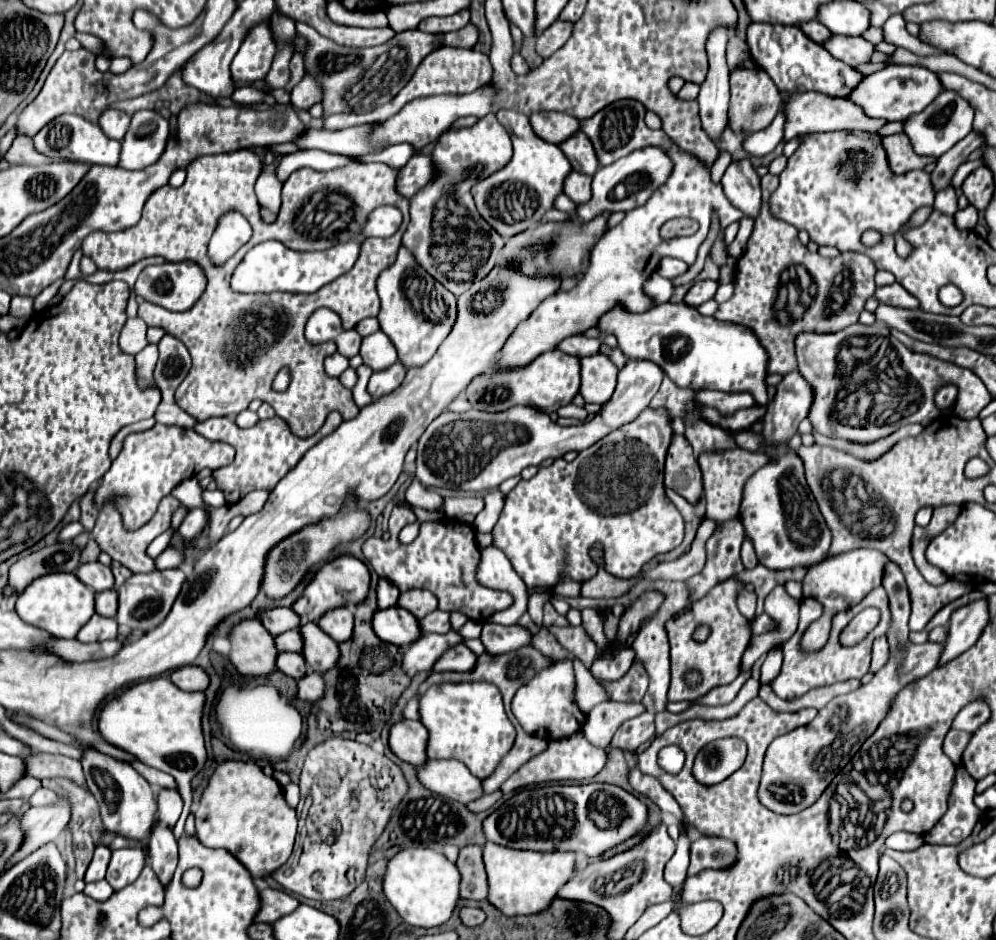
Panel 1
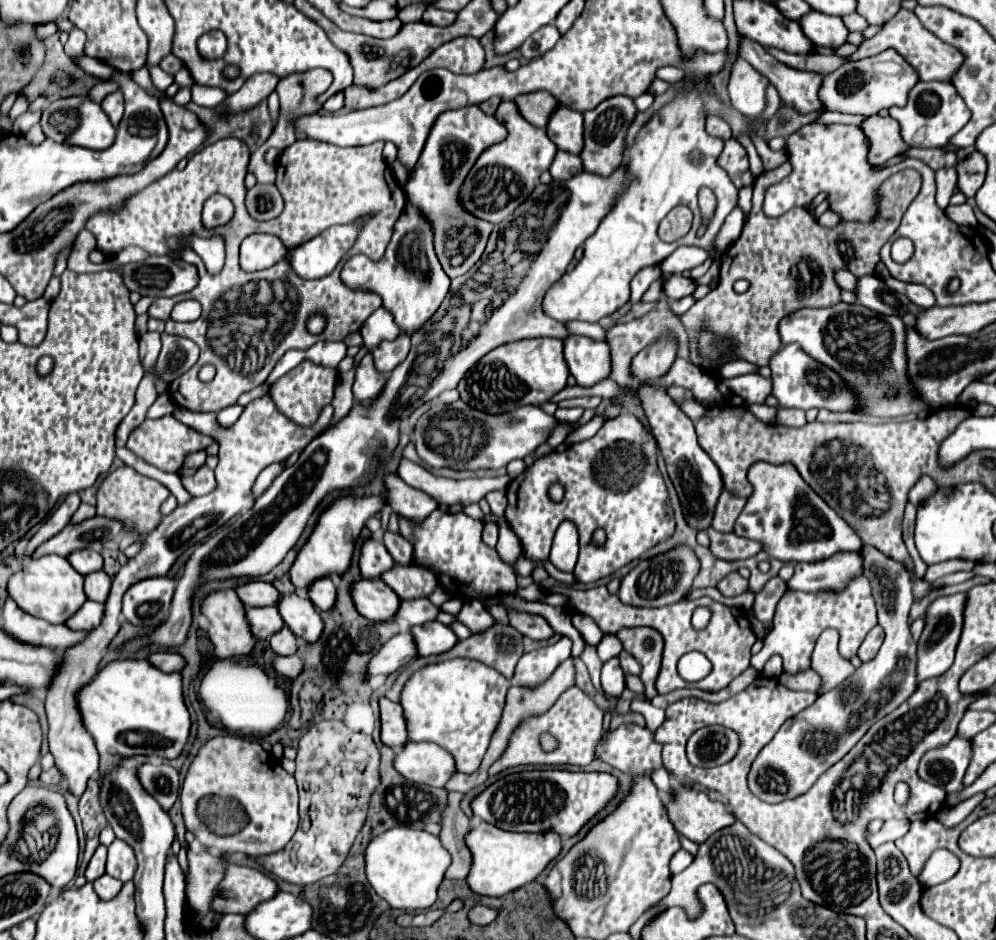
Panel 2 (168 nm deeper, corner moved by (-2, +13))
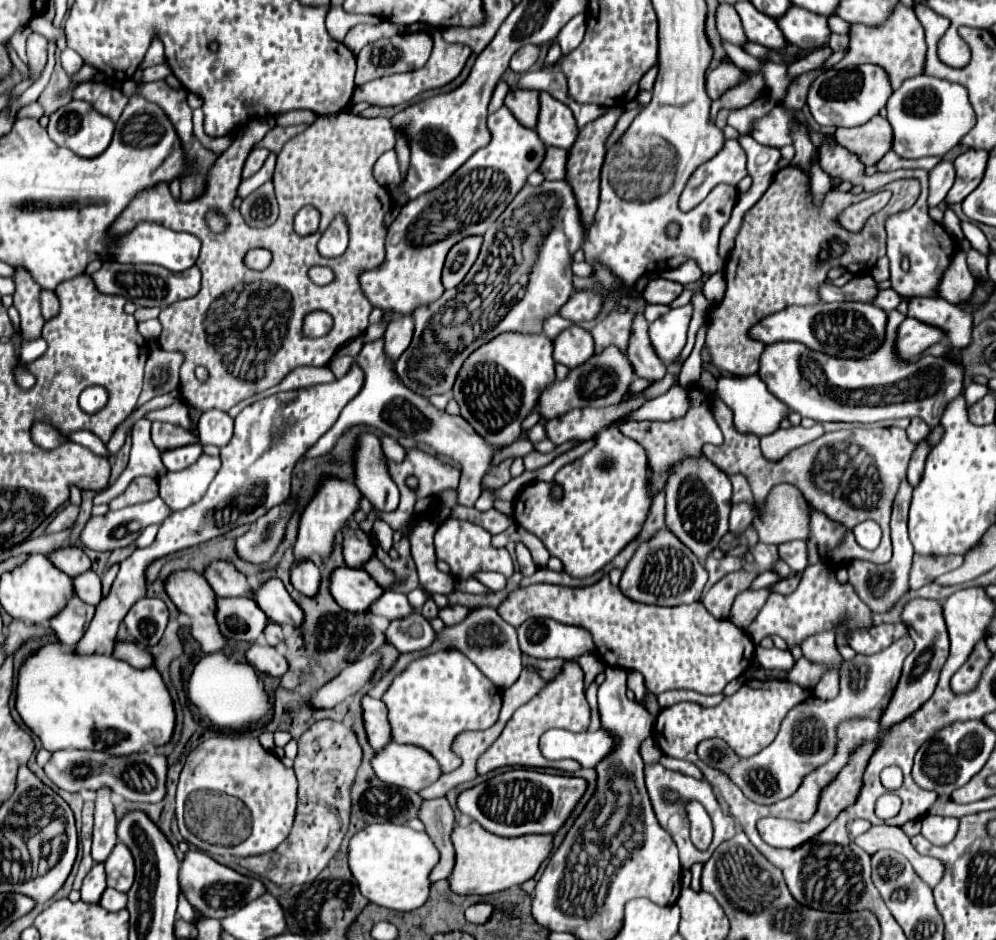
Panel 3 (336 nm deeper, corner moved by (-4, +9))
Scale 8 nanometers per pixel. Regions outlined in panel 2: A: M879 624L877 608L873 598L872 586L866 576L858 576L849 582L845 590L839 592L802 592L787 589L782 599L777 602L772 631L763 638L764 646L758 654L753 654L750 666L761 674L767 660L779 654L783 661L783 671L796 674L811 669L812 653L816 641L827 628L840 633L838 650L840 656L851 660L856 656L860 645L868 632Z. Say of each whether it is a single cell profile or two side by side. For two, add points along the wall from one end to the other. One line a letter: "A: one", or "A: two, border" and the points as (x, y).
A: one

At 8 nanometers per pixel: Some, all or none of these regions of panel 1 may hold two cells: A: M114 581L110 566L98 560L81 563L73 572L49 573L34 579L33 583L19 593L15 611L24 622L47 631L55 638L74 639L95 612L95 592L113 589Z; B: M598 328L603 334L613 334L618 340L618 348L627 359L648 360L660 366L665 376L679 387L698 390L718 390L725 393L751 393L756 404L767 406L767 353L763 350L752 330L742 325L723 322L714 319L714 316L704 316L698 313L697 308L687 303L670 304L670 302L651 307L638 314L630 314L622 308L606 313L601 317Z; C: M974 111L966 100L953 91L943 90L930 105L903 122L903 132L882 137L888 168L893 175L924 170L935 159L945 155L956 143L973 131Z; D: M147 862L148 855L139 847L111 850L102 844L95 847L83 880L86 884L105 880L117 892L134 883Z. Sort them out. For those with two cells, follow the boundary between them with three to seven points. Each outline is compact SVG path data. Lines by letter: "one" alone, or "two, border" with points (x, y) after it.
A: two, border (73, 571), (90, 589), (95, 591)
B: one
C: two, border (903, 131), (915, 153), (929, 155), (934, 160)
D: two, border (111, 850), (104, 876), (105, 879)

